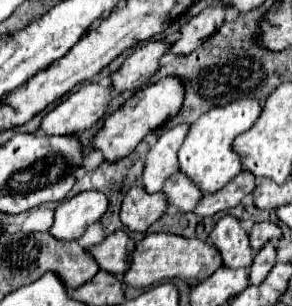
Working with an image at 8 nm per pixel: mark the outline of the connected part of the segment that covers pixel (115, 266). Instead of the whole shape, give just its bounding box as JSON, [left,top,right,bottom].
[89,230,135,274]

